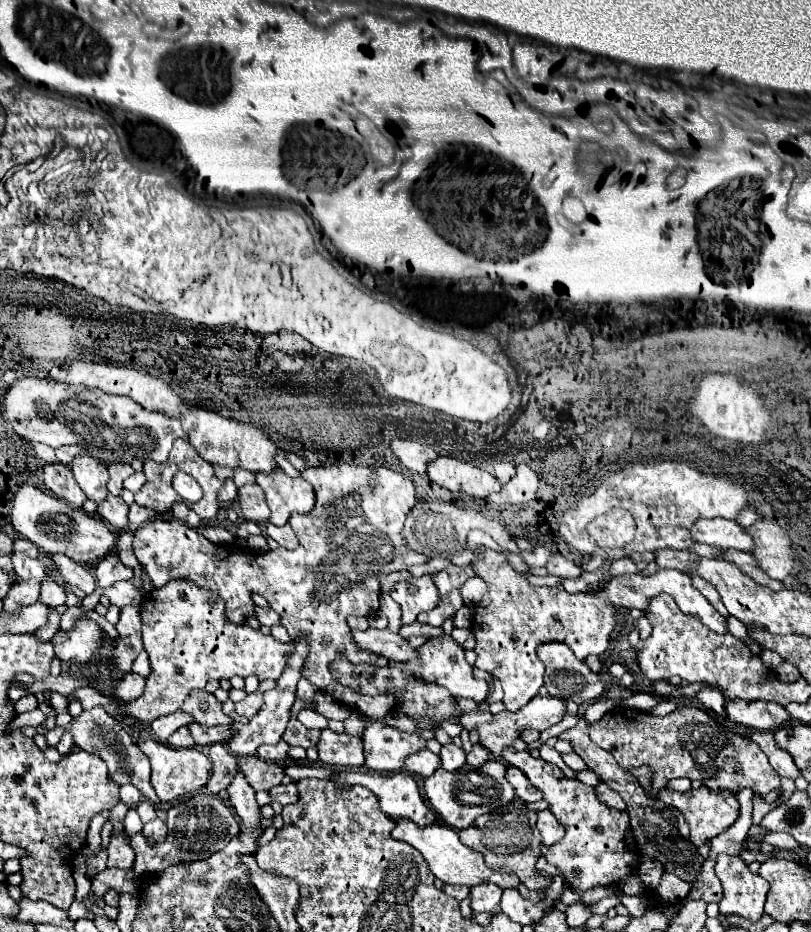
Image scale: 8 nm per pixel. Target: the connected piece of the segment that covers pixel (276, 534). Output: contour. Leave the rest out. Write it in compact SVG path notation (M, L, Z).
M266 523L266 533L268 537L276 539L282 547L286 549L296 549L298 547L298 539L296 539L296 533L292 531L290 525L284 525L284 527L276 527L272 523Z

